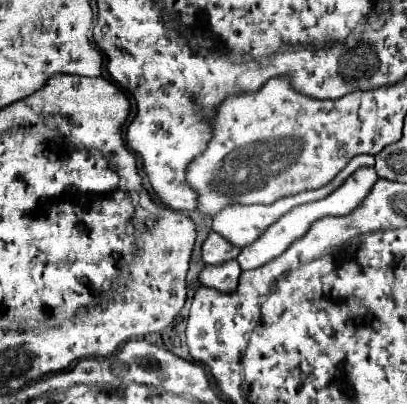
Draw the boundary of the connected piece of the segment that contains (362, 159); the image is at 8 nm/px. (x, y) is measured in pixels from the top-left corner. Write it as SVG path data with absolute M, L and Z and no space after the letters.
M360 154L360 156L356 156L356 158L352 158L350 162L348 162L348 166L330 182L330 184L326 184L326 186L322 186L322 188L318 188L318 190L308 190L308 192L300 192L300 194L294 194L294 196L286 196L286 198L280 198L280 200L276 200L274 204L268 204L268 206L242 206L242 204L232 204L232 206L226 206L224 210L220 210L220 214L216 214L214 216L214 224L212 224L212 230L214 232L220 232L222 234L222 238L228 238L228 242L232 242L234 246L238 246L238 248L244 248L244 246L248 246L248 244L252 244L270 224L274 224L280 216L284 216L286 212L290 212L292 208L296 208L296 206L300 206L300 204L308 204L308 202L314 202L314 200L322 200L324 196L328 196L328 194L332 194L338 186L342 186L344 184L344 180L352 174L352 172L356 172L358 168L362 168L362 166L374 166L374 156L366 156L366 154Z

